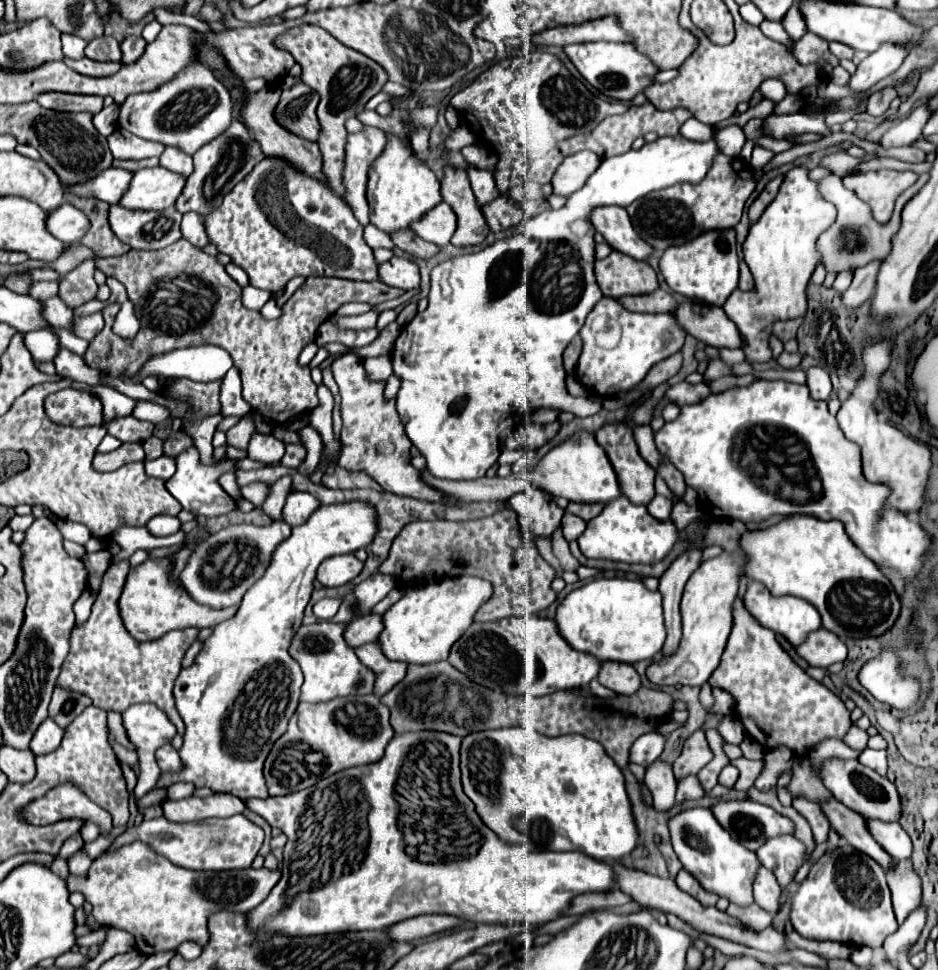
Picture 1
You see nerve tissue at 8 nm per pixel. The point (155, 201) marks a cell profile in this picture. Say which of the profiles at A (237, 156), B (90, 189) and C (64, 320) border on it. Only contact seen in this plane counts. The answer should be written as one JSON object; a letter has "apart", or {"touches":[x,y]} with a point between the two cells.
{"A":{"touches":[180,193]},"B":{"touches":[126,188]},"C":"apart"}

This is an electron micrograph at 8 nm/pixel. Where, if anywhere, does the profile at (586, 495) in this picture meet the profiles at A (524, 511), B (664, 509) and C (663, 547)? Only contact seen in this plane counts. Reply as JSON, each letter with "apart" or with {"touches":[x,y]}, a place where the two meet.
{"A":{"touches":[547,492]},"B":"apart","C":{"touches":[612,500]}}

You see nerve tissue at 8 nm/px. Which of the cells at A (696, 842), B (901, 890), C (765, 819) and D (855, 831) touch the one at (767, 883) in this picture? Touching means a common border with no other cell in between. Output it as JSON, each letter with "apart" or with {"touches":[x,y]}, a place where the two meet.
{"A":{"touches":[752,883]},"B":"apart","C":"apart","D":"apart"}

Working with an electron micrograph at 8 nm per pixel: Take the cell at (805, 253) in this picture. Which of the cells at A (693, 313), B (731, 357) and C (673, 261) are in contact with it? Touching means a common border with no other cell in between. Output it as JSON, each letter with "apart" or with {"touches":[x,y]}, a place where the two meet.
{"A":{"touches":[736,326]},"B":{"touches":[744,355]},"C":{"touches":[728,296]}}

